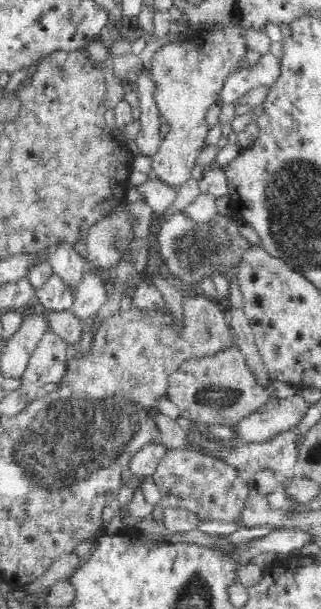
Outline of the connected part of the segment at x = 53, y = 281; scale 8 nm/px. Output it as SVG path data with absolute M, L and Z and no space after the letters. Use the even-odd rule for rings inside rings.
M53 272L45 281L41 289L35 293L34 306L44 312L66 312L72 309L74 303L73 287L66 285L65 281Z

